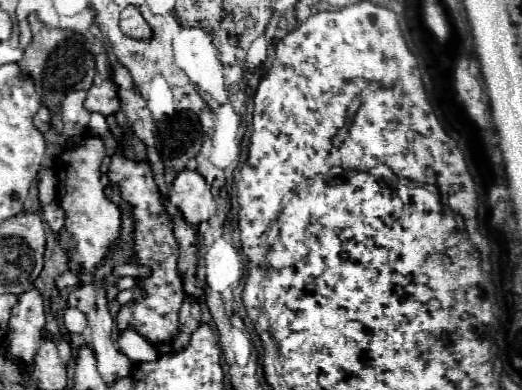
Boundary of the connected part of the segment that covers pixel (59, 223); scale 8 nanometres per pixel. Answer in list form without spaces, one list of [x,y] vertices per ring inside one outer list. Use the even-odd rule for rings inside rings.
[[[57,201],[43,207],[43,219],[47,221],[47,225],[55,233],[55,237],[59,237],[59,231],[65,225],[65,213],[63,213],[63,209],[61,209],[61,205]]]

